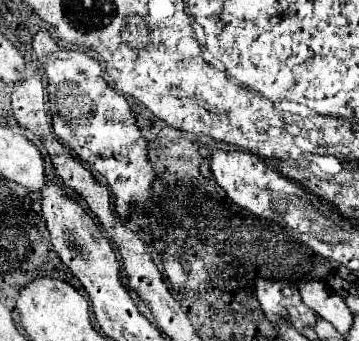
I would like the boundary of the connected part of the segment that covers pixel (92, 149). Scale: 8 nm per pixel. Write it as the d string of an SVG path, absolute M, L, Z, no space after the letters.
M40 30L32 44L40 64L48 70L54 134L64 140L82 162L88 162L88 166L106 176L116 198L116 212L122 216L130 214L134 206L140 206L150 198L152 166L147 156L149 146L136 126L126 98L106 84L100 62L84 50L60 46L48 30Z

